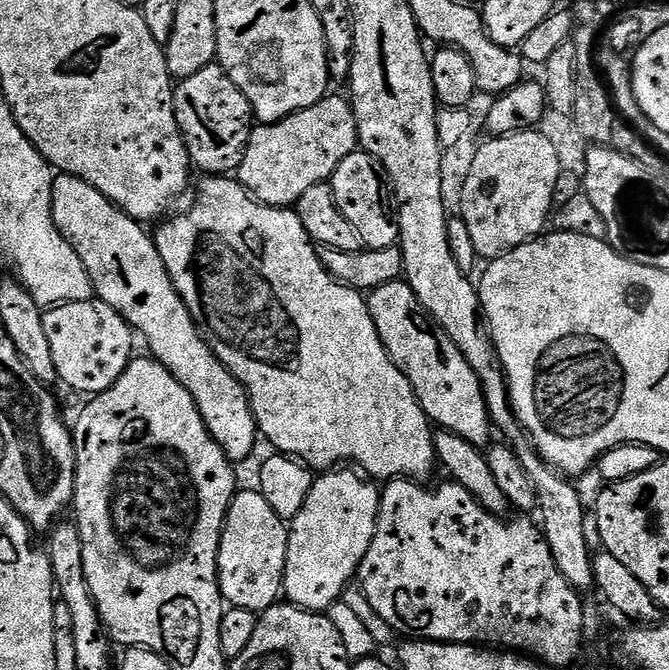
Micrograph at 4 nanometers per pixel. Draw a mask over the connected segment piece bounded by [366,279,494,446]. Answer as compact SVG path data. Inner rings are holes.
M398 279L375 288L367 293L366 299L378 338L382 338L382 346L386 346L394 366L406 374L429 421L437 429L466 438L466 442L477 446L487 445L493 439L494 425L486 410L486 398L482 394L478 374L474 374L462 350L450 342L450 334L446 334L446 330L437 326L435 320L425 315L424 307L410 285Z

